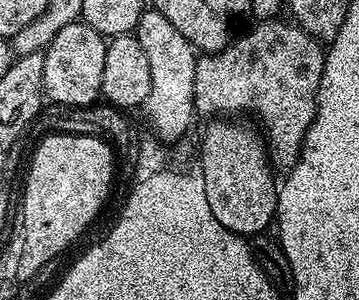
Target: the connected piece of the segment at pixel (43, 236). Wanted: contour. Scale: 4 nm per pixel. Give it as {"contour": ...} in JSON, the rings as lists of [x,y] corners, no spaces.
{"contour":[[[52,133],[36,149],[28,182],[24,185],[24,218],[18,225],[22,251],[18,257],[18,279],[28,283],[59,253],[64,253],[95,219],[112,185],[114,154],[107,141],[79,133]]]}

